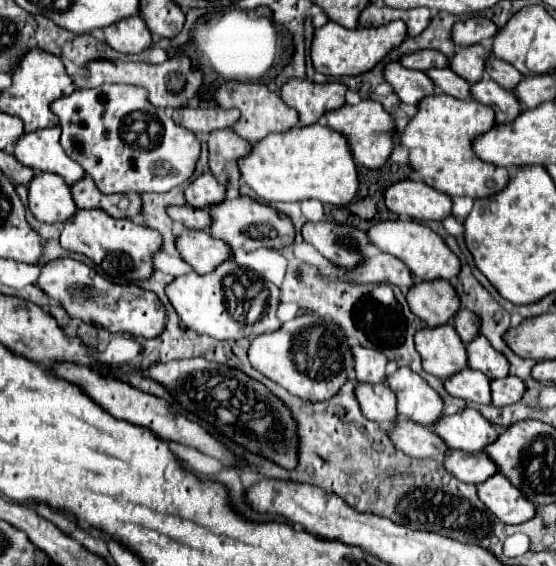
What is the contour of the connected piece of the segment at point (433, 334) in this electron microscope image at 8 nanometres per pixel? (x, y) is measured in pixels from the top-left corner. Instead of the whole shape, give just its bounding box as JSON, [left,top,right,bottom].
[415,324,467,380]

